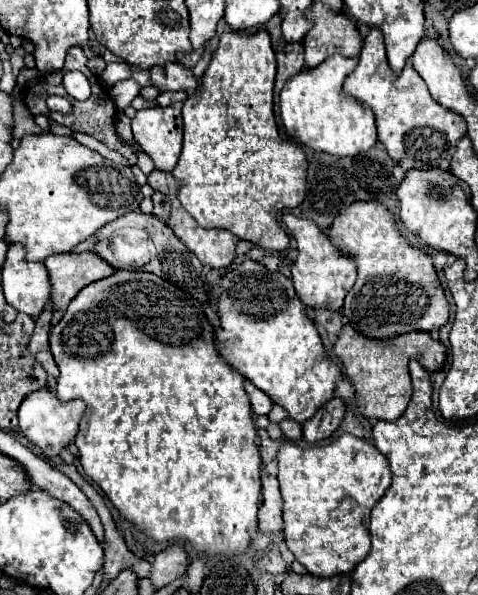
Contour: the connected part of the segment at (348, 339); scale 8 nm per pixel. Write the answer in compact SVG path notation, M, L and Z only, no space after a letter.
M347 324L347 326L341 328L339 338L337 338L335 346L333 346L333 352L343 362L343 368L345 368L345 372L347 372L347 376L349 376L355 392L357 392L357 408L359 408L359 412L363 416L367 416L369 420L393 421L405 412L405 408L407 408L407 404L411 400L413 388L411 388L411 378L409 368L407 368L409 360L417 358L425 366L425 370L439 370L443 366L447 348L439 340L431 338L431 334L423 334L421 330L399 334L395 338L387 338L383 342L375 342L375 338L363 338L357 330L353 330L353 326Z

